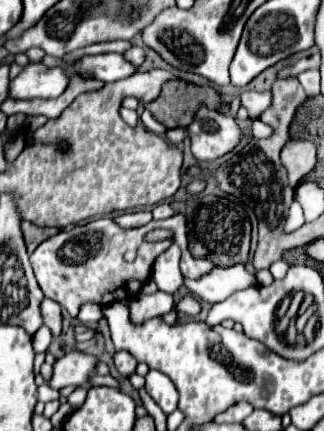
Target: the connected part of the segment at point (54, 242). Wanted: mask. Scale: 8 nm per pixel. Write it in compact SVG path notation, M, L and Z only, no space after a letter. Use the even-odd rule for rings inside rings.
M174 215L164 221L150 221L148 225L128 231L114 225L110 217L94 219L90 223L76 225L68 231L60 231L58 235L42 241L38 249L30 255L30 261L44 295L60 303L72 317L76 317L78 307L86 301L108 305L120 299L134 299L142 285L150 279L150 267L154 259L172 243L178 243L178 247L182 249L184 277L196 279L200 275L206 275L214 267L212 261L194 259L188 251L187 221L182 215ZM154 229L168 229L174 231L174 235L162 241L146 241L146 233Z

